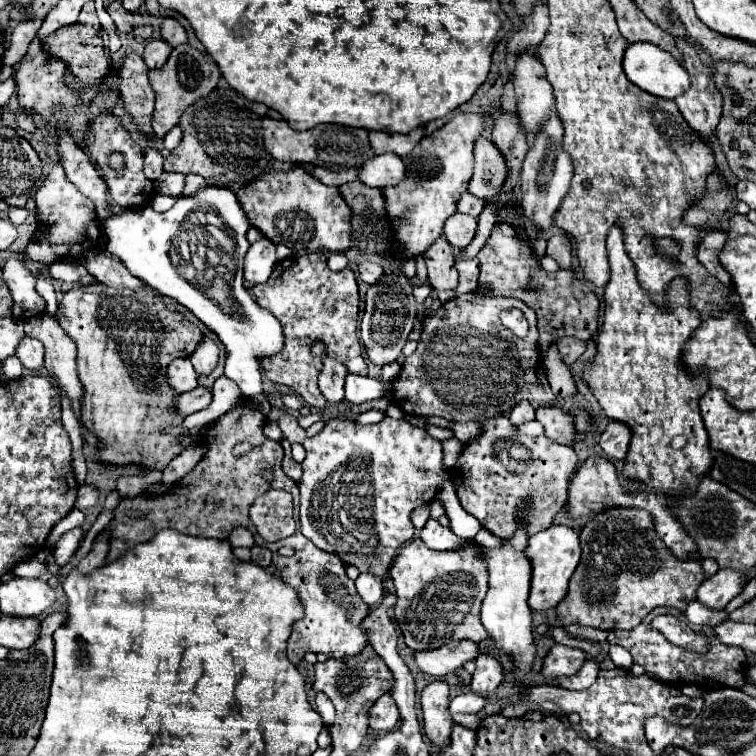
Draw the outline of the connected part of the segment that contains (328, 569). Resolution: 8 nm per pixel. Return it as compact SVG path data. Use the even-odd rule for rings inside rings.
M295 532L293 536L269 548L273 550L273 566L281 574L283 582L297 592L305 610L305 616L293 624L293 632L287 642L289 660L297 664L307 652L317 652L333 658L353 656L361 652L367 646L367 638L357 622L361 622L361 618L369 614L369 608L357 594L353 580L345 574L345 564L341 562L341 558L319 550L301 532ZM281 546L293 546L295 554L289 558L279 556L277 550Z

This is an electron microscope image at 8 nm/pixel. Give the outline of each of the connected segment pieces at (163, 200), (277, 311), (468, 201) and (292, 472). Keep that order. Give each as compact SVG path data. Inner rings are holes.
M155 194L155 200L151 202L151 206L153 206L153 210L155 210L155 212L165 212L165 210L169 210L169 208L171 208L173 200L175 200L175 198L171 198L171 196Z
M307 252L303 256L291 256L277 262L269 282L257 284L253 288L255 302L269 310L283 326L285 344L283 350L261 358L265 376L271 382L285 384L295 390L309 406L323 408L325 398L317 386L317 376L323 368L320 358L311 354L314 341L325 342L327 356L345 364L353 374L367 374L367 360L363 356L363 346L357 338L357 314L359 314L359 286L355 272L345 268L341 272L331 272L327 268L327 256L321 252Z
M465 192L461 196L459 204L457 204L457 212L463 212L463 214L469 214L469 216L475 216L477 218L481 214L483 206L485 206L485 200L483 198L477 198L477 196Z
M281 440L281 446L283 446L283 450L285 450L283 470L285 470L285 474L287 474L289 478L293 478L295 482L299 482L299 478L301 478L301 474L303 474L303 468L301 468L299 462L295 462L295 460L291 458L291 444L289 444L287 440Z

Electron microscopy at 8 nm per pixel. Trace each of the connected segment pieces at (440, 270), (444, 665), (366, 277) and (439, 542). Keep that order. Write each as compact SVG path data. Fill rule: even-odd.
M437 238L427 252L421 254L421 258L427 264L429 278L433 282L435 290L455 290L459 284L459 275L455 268L455 256L453 246L445 242L445 238Z
M449 642L437 650L415 652L413 662L421 672L443 678L445 674L461 668L467 660L475 660L477 654L479 646L473 646L473 642Z
M363 260L363 262L359 262L359 278L361 278L363 282L367 282L367 284L379 282L379 280L383 278L383 270L381 270L379 264Z
M429 518L421 530L421 540L433 550L457 550L466 544L475 543L473 538L459 538L449 528L443 528L437 520Z

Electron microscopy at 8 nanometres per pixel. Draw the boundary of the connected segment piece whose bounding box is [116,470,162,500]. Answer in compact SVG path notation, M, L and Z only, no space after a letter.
M152 471L147 476L124 476L117 480L116 486L119 490L120 500L124 498L134 498L146 491L149 485L161 482L160 471Z

